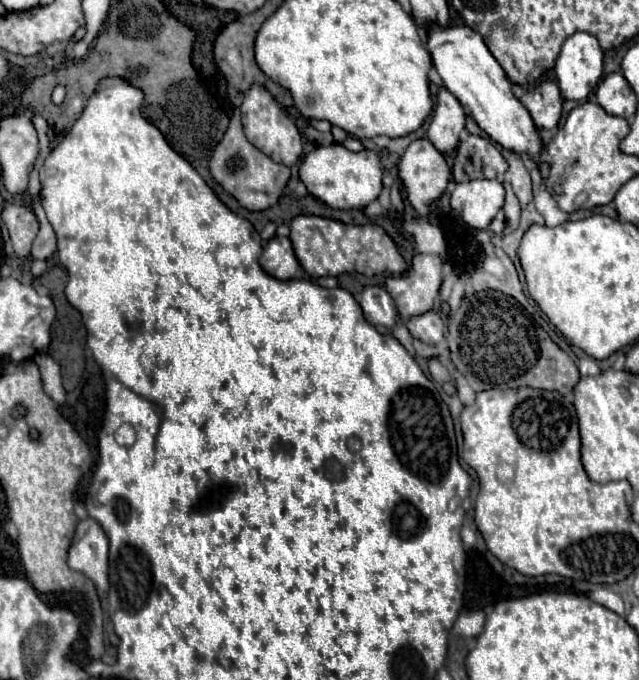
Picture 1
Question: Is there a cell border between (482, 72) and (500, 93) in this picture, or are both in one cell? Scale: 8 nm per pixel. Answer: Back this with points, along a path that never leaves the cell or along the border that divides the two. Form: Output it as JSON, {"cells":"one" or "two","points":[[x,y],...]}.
{"cells":"one","points":[[490,87],[499,93]]}

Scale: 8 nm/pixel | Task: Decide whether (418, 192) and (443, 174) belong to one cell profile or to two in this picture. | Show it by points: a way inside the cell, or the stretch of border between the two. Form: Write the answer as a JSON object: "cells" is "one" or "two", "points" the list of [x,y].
{"cells":"one","points":[[422,195]]}

